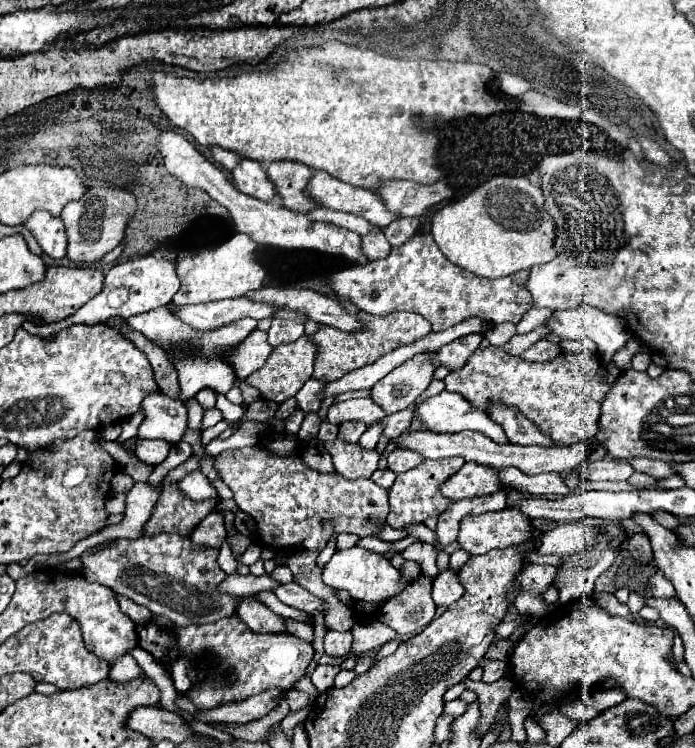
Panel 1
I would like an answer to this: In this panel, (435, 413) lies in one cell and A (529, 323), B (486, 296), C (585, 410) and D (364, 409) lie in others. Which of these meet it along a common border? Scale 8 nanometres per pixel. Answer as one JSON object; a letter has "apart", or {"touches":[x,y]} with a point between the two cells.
{"A":"apart","B":"apart","C":{"touches":[466,399]},"D":"apart"}

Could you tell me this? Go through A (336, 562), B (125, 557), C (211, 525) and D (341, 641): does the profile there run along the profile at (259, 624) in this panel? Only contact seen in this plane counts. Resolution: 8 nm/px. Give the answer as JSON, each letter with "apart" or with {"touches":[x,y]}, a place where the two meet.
{"A":"apart","B":{"touches":[238,606]},"C":"apart","D":"apart"}

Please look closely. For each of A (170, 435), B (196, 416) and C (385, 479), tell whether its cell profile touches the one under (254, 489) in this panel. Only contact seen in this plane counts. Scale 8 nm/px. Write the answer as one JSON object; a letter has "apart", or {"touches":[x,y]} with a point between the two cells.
{"A":"apart","B":"apart","C":{"touches":[378,484]}}

